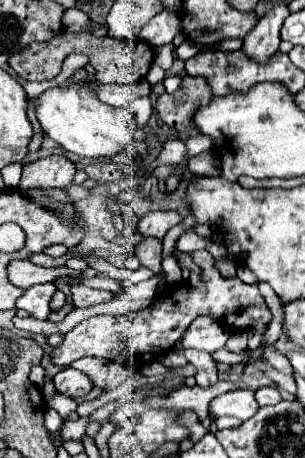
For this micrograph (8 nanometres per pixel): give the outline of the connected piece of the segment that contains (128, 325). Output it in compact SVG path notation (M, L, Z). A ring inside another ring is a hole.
M196 251L192 253L192 261L202 269L202 279L206 283L206 295L194 289L192 285L178 285L170 295L162 295L156 299L148 309L142 309L138 313L128 315L96 315L90 319L84 319L78 323L72 331L68 331L58 347L54 347L50 361L60 367L68 367L72 361L80 357L102 357L108 361L116 361L120 357L120 343L124 347L124 353L128 351L128 357L136 357L138 361L150 363L160 353L172 349L172 345L180 339L180 335L186 331L186 327L198 317L198 315L210 315L218 321L224 321L228 327L234 329L248 329L254 321L270 323L272 315L254 285L242 283L236 279L222 279L218 269L214 267L214 257L208 251Z

